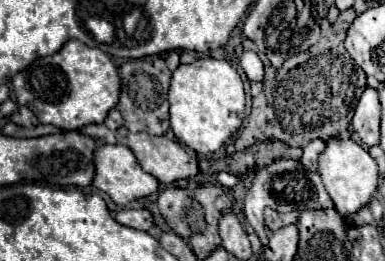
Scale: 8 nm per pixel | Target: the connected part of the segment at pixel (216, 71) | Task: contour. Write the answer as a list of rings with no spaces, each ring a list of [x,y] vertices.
[[[197,59],[173,71],[169,93],[169,123],[175,137],[197,155],[221,149],[235,135],[245,119],[245,89],[239,73],[225,59]]]

